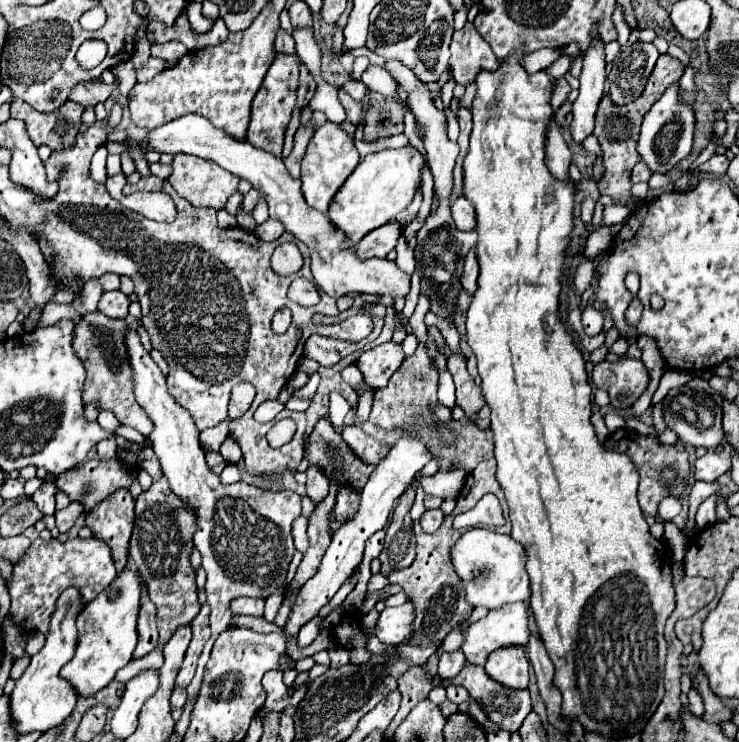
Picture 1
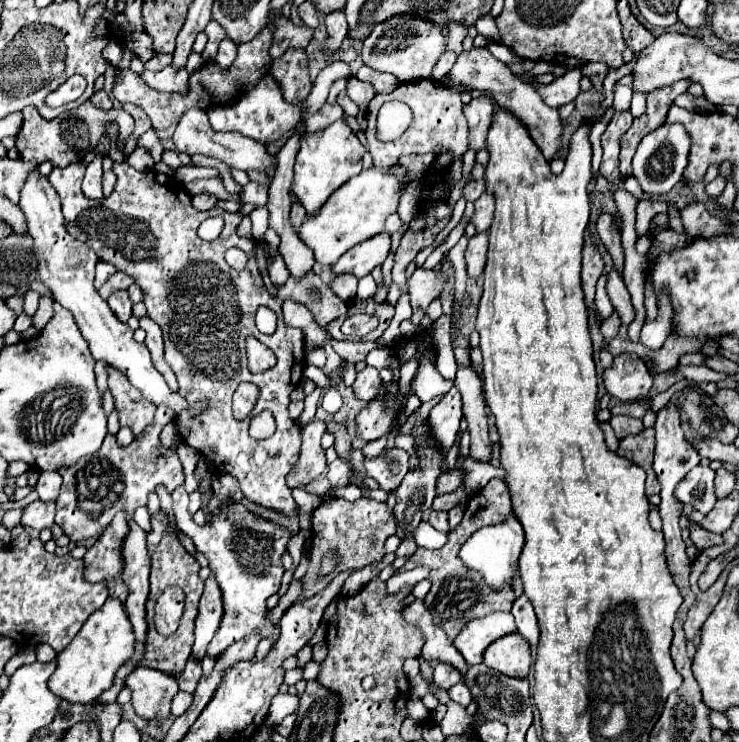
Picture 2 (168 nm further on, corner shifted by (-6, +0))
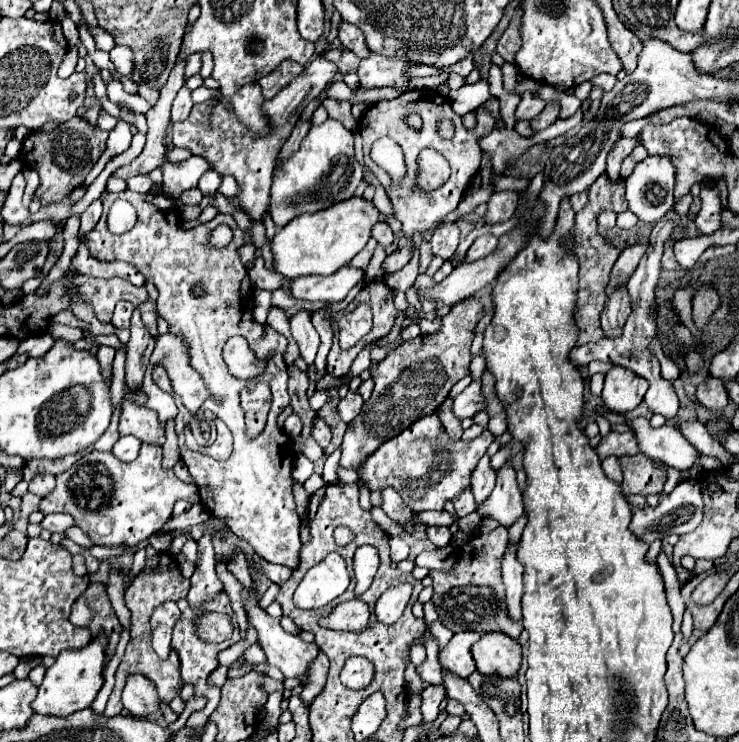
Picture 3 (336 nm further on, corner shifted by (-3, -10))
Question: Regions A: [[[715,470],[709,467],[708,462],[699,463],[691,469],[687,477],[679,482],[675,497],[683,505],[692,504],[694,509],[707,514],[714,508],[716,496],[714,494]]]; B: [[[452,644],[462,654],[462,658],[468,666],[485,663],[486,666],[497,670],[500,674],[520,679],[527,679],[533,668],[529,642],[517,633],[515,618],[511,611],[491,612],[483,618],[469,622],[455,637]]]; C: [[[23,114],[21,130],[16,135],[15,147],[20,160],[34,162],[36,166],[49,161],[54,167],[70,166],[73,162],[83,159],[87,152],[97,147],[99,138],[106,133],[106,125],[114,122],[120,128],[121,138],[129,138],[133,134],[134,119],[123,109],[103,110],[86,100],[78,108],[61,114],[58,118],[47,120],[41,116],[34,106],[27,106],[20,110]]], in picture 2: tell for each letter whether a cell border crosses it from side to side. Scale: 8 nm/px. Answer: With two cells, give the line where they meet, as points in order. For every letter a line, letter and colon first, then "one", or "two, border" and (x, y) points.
A: one
B: two, border (516, 632), (507, 633), (493, 641), (484, 650), (481, 657), (482, 662)
C: one

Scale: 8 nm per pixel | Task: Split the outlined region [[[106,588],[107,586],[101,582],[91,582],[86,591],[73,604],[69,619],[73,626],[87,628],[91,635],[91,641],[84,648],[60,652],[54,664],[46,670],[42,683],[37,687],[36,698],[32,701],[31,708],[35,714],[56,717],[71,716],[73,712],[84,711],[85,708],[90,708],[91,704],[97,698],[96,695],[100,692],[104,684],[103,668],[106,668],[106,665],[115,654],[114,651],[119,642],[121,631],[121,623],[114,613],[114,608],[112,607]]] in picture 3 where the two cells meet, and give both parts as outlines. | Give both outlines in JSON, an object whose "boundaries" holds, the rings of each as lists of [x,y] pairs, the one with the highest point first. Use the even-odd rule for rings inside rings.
{"boundaries":[[[[101,582],[89,583],[86,591],[73,604],[69,617],[73,626],[87,628],[91,639],[99,635],[107,636],[104,669],[115,654],[121,631],[121,623],[114,613],[106,588]]],[[[99,635],[91,639],[84,648],[60,652],[37,687],[37,695],[31,705],[32,711],[42,716],[66,717],[73,712],[90,708],[104,684],[102,671],[107,640],[106,635]]]]}

